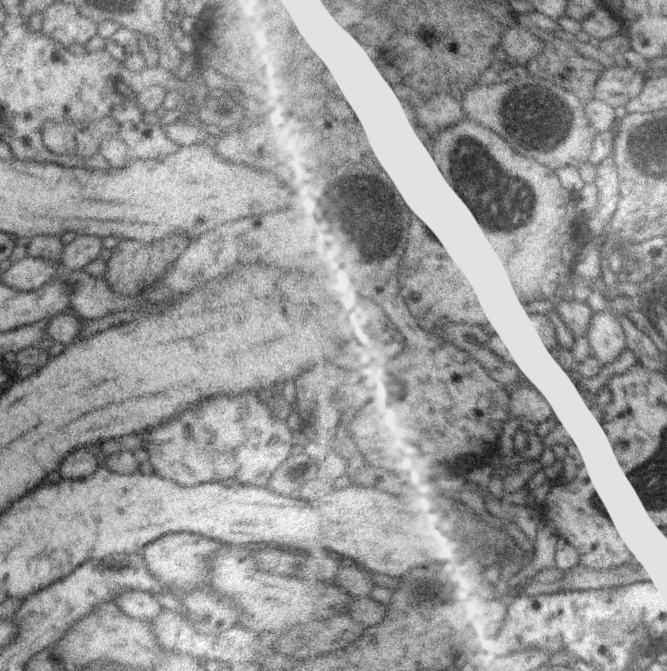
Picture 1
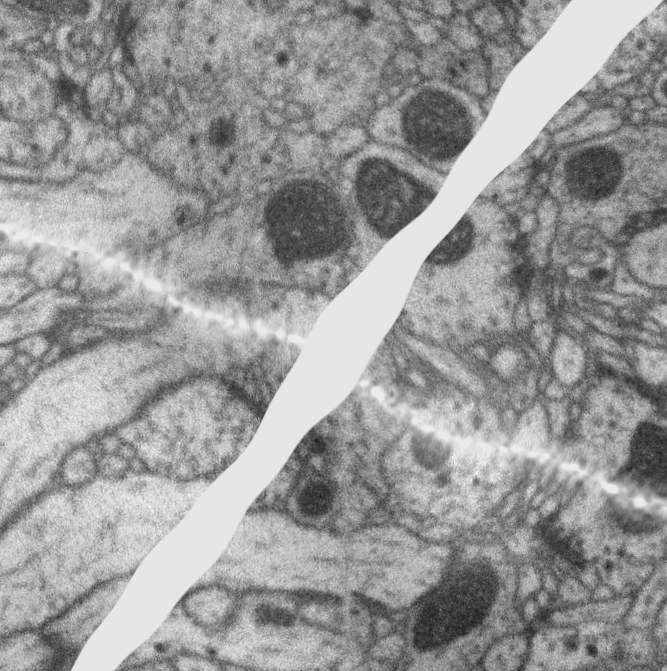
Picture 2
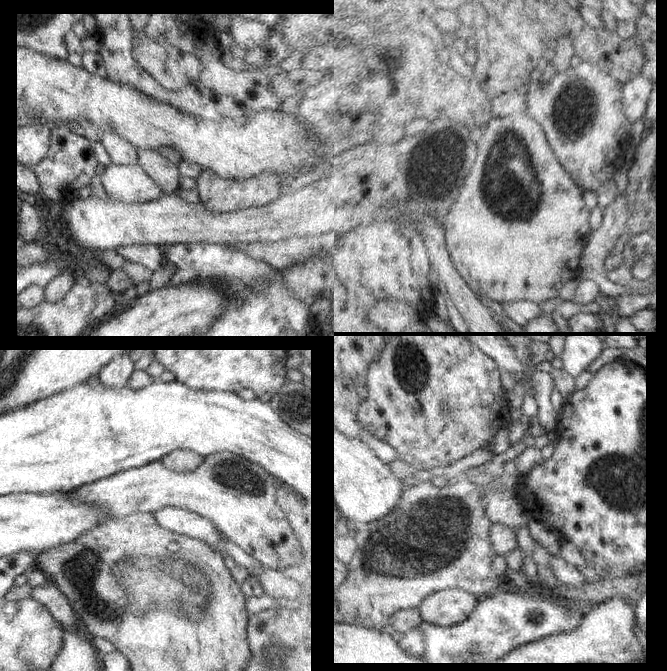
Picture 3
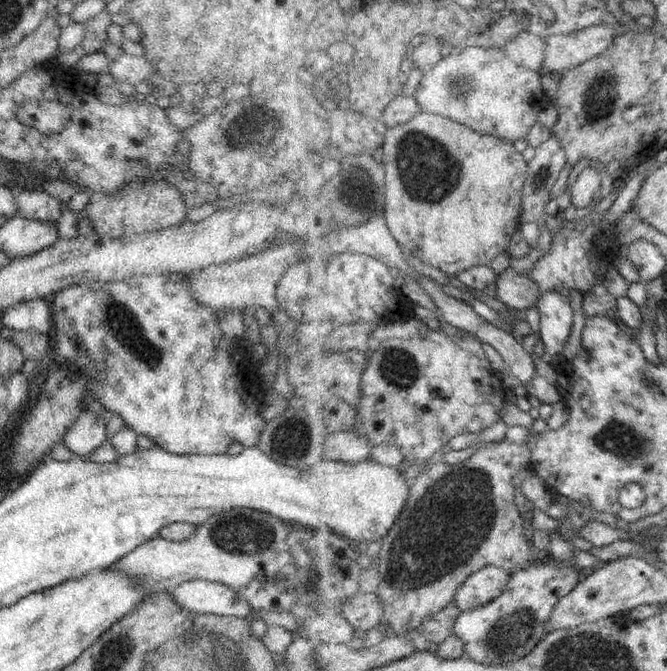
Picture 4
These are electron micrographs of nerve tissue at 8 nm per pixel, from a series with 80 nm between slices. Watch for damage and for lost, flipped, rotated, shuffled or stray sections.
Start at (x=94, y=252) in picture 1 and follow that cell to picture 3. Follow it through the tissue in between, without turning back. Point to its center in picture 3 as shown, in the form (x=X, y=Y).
(x=163, y=173)

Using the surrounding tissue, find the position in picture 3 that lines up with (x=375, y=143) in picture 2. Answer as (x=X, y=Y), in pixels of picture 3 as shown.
(x=521, y=116)

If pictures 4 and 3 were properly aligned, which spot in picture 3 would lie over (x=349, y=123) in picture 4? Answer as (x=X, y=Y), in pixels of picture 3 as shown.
(x=462, y=87)

